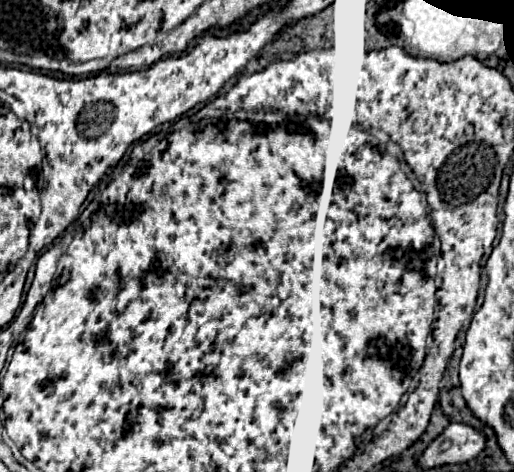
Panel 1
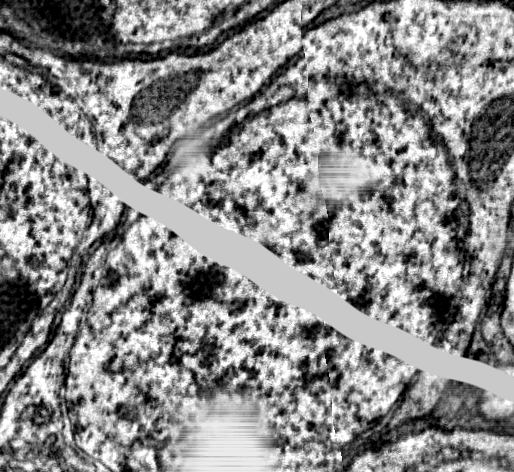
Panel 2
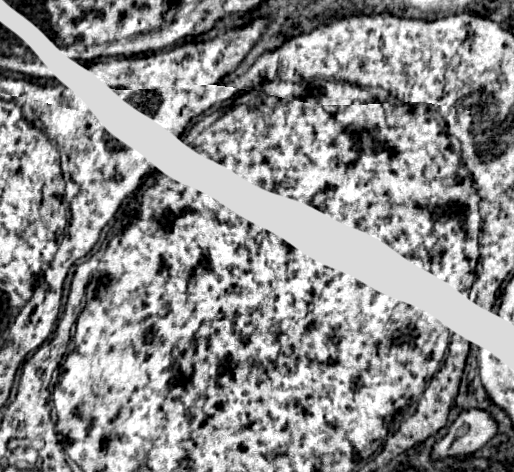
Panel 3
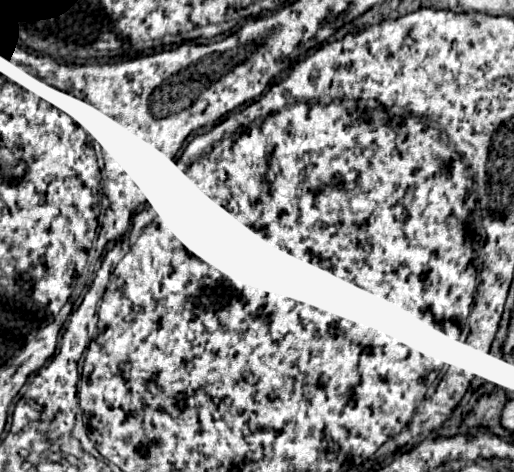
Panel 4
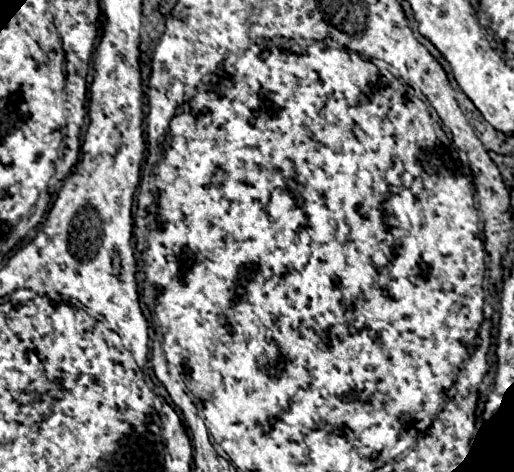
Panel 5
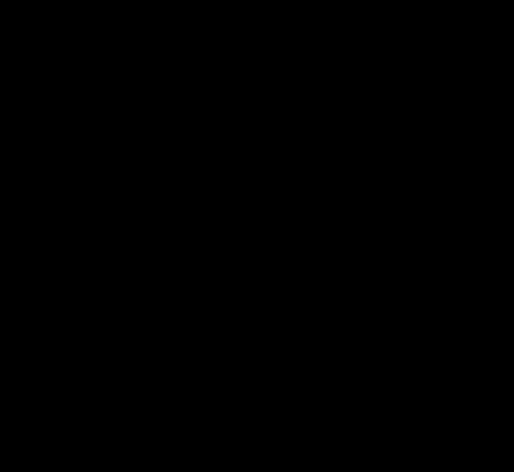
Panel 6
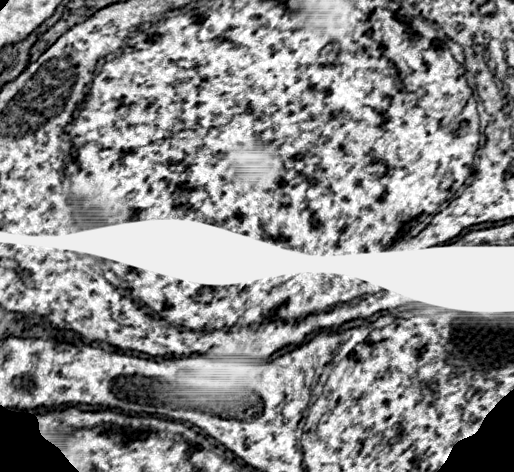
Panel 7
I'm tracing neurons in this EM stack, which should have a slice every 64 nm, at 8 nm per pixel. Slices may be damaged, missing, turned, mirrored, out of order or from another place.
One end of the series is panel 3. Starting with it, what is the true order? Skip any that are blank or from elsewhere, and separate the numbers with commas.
3, 1, 5, 2, 4, 7

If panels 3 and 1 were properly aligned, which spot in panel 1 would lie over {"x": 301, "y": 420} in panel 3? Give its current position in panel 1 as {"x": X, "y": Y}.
{"x": 241, "y": 434}

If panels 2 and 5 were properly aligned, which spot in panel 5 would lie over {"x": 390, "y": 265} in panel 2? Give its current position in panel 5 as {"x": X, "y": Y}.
{"x": 377, "y": 168}

